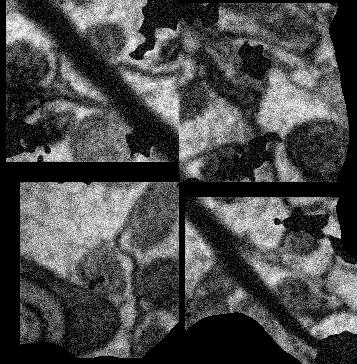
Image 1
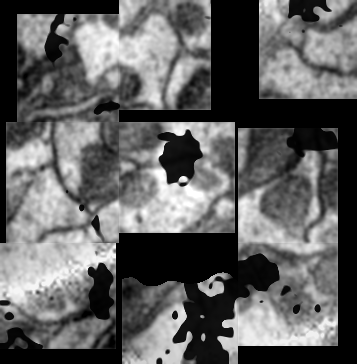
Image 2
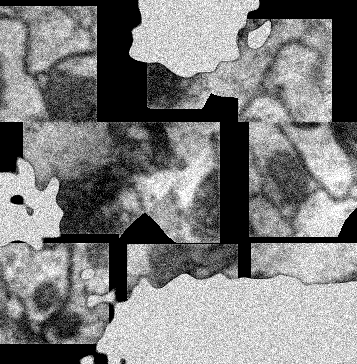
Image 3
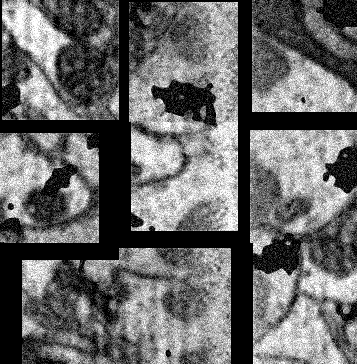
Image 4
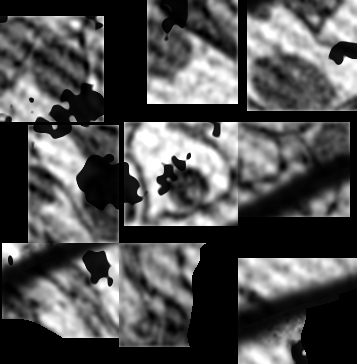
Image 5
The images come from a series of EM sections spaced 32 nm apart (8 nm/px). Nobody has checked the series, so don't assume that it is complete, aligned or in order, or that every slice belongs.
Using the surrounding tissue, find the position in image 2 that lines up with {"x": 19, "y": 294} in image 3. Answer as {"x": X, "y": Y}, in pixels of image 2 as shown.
{"x": 209, "y": 204}

